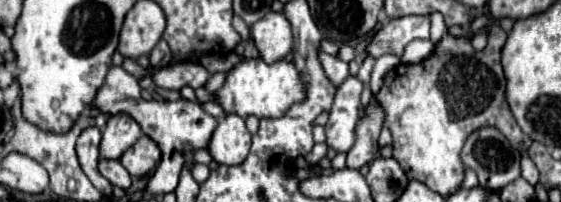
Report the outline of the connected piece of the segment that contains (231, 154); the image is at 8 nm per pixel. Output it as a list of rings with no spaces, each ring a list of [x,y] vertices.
[[[224,115],[218,127],[212,133],[208,151],[212,159],[220,165],[240,165],[252,145],[252,135],[246,129],[246,123],[238,115]]]

